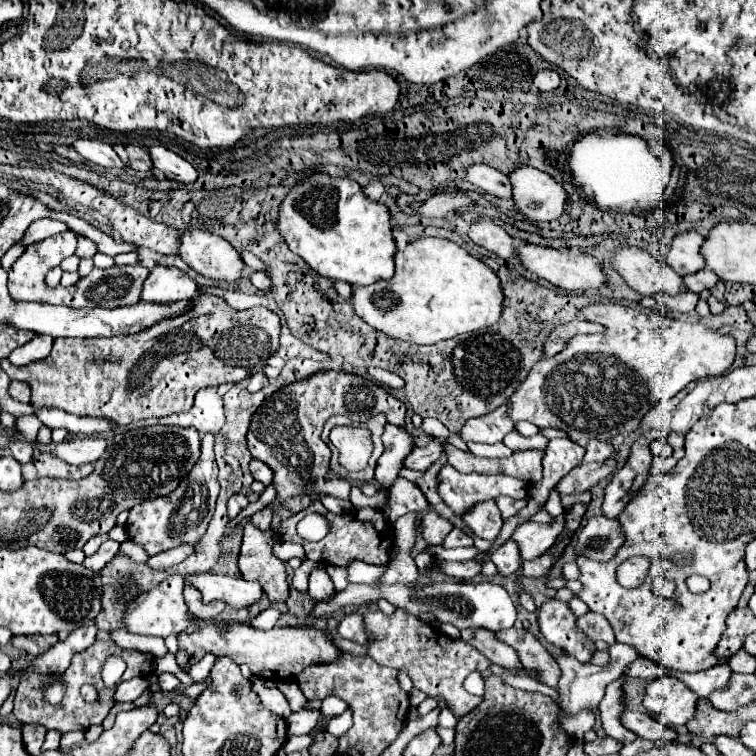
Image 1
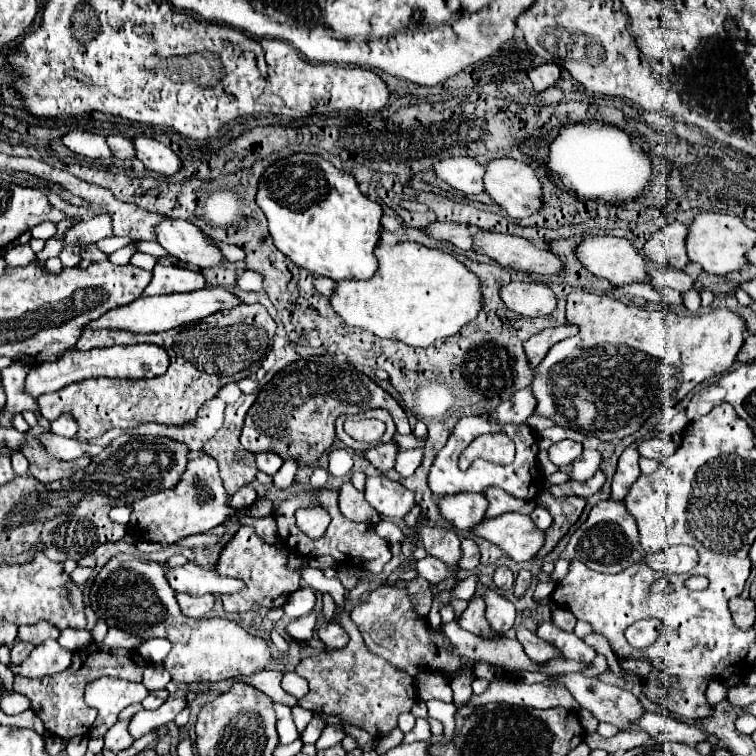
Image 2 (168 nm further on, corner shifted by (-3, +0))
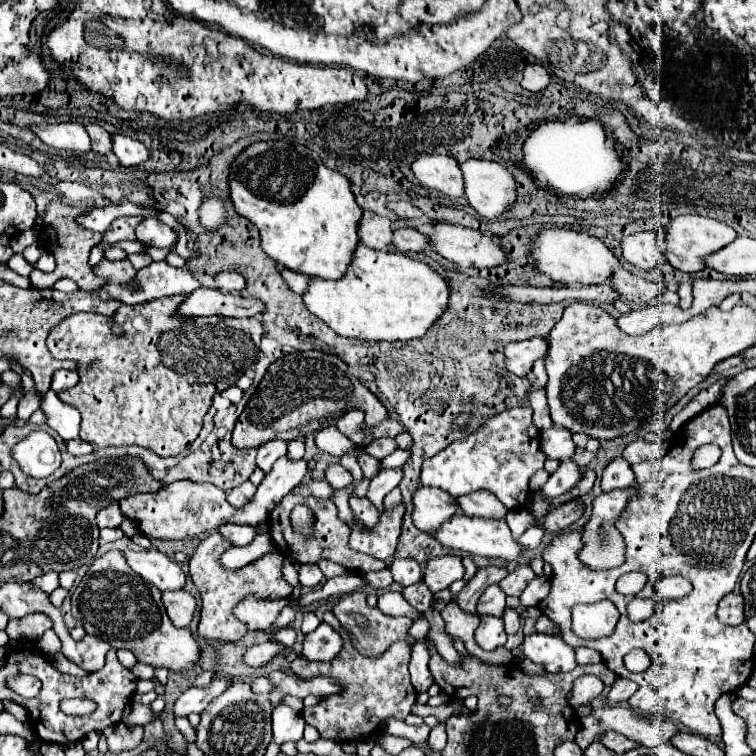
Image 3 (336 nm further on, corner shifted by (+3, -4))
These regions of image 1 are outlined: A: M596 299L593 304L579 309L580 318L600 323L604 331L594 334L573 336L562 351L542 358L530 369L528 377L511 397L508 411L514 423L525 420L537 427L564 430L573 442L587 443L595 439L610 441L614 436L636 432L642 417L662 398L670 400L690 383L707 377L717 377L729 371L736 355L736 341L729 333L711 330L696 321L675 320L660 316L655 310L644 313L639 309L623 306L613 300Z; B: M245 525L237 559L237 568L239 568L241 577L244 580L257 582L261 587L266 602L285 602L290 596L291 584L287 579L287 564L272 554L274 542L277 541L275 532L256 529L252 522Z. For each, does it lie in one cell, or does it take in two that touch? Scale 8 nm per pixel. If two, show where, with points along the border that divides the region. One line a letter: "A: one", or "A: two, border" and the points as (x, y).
A: one
B: one

